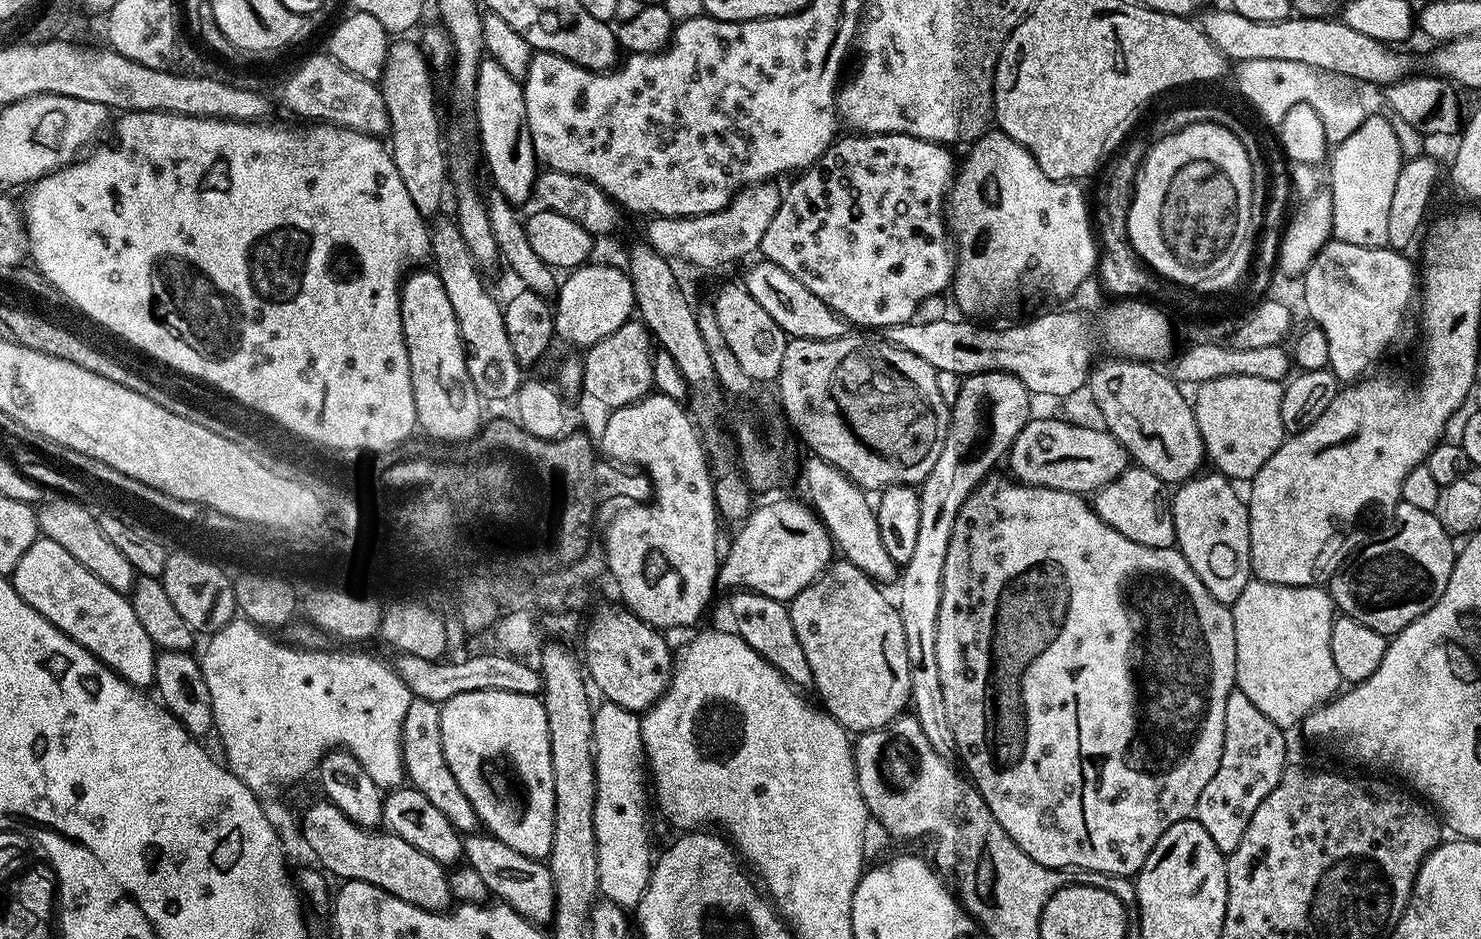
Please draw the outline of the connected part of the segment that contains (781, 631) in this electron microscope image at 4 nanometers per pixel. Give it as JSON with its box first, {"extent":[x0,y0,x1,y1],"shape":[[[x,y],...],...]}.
{"extent":[728,590,811,689],"shape":[[[736,590],[731,595],[728,612],[732,615],[731,627],[736,635],[741,636],[759,656],[766,658],[766,662],[770,662],[770,666],[779,670],[797,689],[811,689],[810,662],[806,662],[806,653],[794,634],[794,622],[790,622],[788,604],[747,590]]]}

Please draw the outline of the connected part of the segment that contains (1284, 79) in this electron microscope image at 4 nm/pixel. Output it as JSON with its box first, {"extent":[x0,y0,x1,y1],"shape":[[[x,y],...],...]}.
{"extent":[1235,58,1368,146],"shape":[[[1256,58],[1241,61],[1235,68],[1241,94],[1272,126],[1278,126],[1292,107],[1308,104],[1322,121],[1329,145],[1335,146],[1350,137],[1368,115],[1356,88],[1348,75],[1320,72],[1302,62],[1278,58]]]}

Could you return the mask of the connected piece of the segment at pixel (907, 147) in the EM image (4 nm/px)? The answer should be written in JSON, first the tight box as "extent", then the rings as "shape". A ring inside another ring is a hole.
{"extent":[759,134,958,330],"shape":[[[848,134],[837,139],[822,153],[816,163],[804,169],[795,177],[796,180],[780,197],[778,214],[770,221],[765,236],[762,237],[759,251],[763,259],[774,262],[786,270],[786,274],[794,274],[806,290],[818,294],[826,306],[830,306],[849,325],[861,324],[864,330],[883,330],[895,324],[904,324],[913,319],[920,308],[920,304],[927,302],[931,296],[936,296],[940,291],[947,289],[952,283],[954,271],[954,252],[950,247],[950,233],[946,227],[946,197],[948,189],[952,187],[953,179],[958,171],[957,157],[952,157],[947,147],[943,144],[935,144],[929,140],[919,140],[906,134],[878,134],[877,136],[866,136],[863,134]]]}

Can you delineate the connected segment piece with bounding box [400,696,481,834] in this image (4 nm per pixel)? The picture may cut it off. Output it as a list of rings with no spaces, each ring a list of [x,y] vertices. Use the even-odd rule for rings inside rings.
[[[421,696],[413,698],[410,706],[406,706],[406,716],[402,722],[400,749],[404,759],[404,775],[407,783],[418,789],[440,813],[446,814],[450,822],[461,834],[472,834],[481,827],[474,806],[470,806],[470,798],[462,794],[462,786],[450,774],[450,766],[446,766],[446,754],[442,754],[442,726],[440,725],[441,705],[435,704]]]

